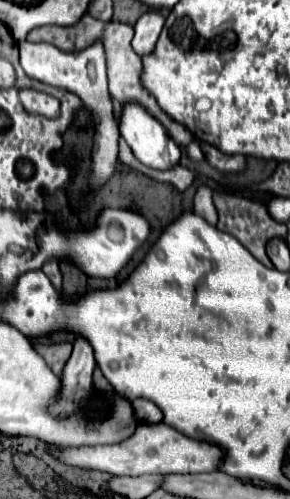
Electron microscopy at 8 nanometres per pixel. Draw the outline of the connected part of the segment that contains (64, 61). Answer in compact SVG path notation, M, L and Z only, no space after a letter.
M20 43L20 65L26 71L30 79L42 81L52 87L66 89L74 95L78 95L84 103L84 107L90 111L92 127L94 127L94 143L92 143L92 165L90 165L90 177L88 187L90 191L98 191L108 179L112 177L116 169L118 159L118 123L114 119L112 111L112 97L108 93L108 81L106 81L106 59L104 59L104 47L102 43L94 43L78 53L66 53L50 43Z

